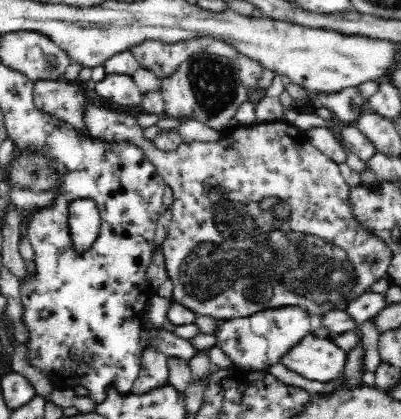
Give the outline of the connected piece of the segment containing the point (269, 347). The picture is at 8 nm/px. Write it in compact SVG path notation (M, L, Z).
M278 307L252 313L252 316L233 317L230 320L216 319L216 328L212 334L216 336L216 346L234 362L234 366L244 371L266 371L266 368L281 362L307 334L310 334L309 312L300 307Z

